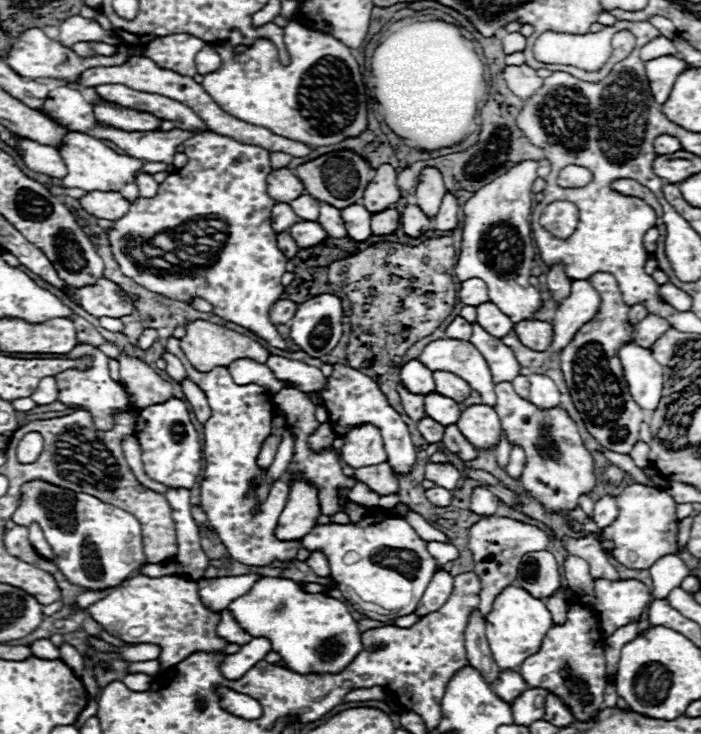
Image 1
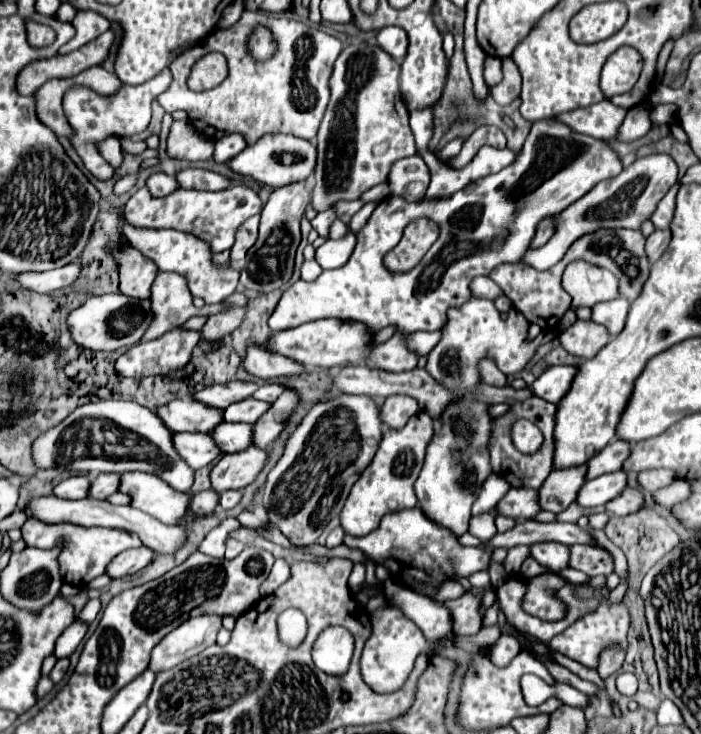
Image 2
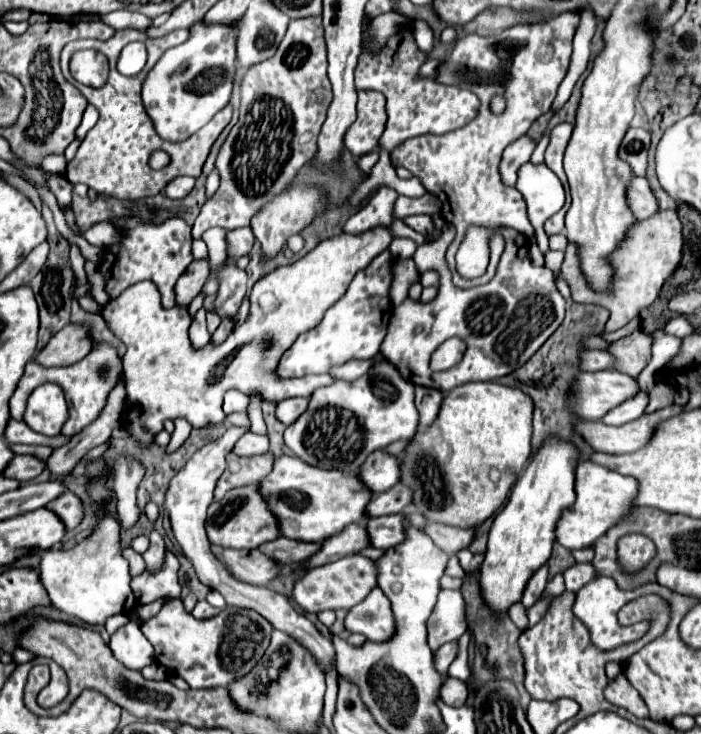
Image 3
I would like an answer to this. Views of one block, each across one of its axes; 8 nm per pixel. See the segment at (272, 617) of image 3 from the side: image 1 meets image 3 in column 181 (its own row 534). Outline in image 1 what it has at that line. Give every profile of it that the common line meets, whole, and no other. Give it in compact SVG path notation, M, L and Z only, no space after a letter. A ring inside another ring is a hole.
M482 516L482 520L478 524L474 524L474 528L470 530L470 550L474 554L474 564L476 564L474 572L482 582L480 606L478 606L482 616L490 614L496 596L516 580L522 556L526 552L544 550L548 544L550 544L550 538L540 528L510 520L510 518L498 518L498 516L484 518Z

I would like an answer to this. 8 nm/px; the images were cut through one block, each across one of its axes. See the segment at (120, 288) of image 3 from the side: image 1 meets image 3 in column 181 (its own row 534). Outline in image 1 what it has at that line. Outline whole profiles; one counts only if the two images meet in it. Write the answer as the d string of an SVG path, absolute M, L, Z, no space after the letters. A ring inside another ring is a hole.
M168 338L166 352L176 354L182 360L188 378L194 380L202 388L202 392L206 394L208 404L212 408L212 416L204 424L204 462L206 462L206 466L204 466L202 482L200 482L200 508L206 512L210 526L218 532L218 536L220 536L222 544L228 548L230 556L234 556L234 560L238 560L242 564L248 564L248 566L268 566L274 560L280 560L280 562L282 560L294 560L296 552L300 548L300 540L278 540L276 538L278 518L280 518L280 514L282 514L282 510L284 510L284 506L288 502L288 494L290 494L288 484L282 482L282 480L276 480L272 484L270 492L268 492L268 498L260 504L260 510L252 512L256 508L258 484L268 474L268 470L262 470L256 464L256 458L260 454L260 448L262 448L264 440L272 434L272 418L276 416L276 408L274 408L270 392L264 390L262 386L256 386L256 384L246 384L246 386L234 384L232 376L228 374L228 368L224 368L224 366L218 366L212 372L198 372L188 362L188 358L184 356L178 338Z

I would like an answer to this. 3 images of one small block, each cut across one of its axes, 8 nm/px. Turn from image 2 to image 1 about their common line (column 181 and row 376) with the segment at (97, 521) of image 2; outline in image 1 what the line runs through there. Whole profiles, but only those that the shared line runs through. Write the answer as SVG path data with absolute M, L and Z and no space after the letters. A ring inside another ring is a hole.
M530 374L528 382L530 382L528 400L532 404L536 404L538 408L552 408L552 406L560 404L560 390L552 378L548 378L544 374Z

